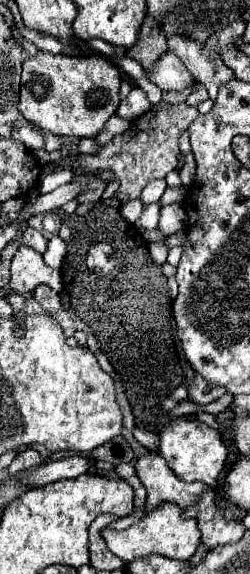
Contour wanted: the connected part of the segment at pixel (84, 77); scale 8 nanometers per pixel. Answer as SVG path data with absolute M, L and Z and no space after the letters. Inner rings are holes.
M37 52L23 62L19 112L55 136L95 138L119 108L119 68L101 54L65 56Z

